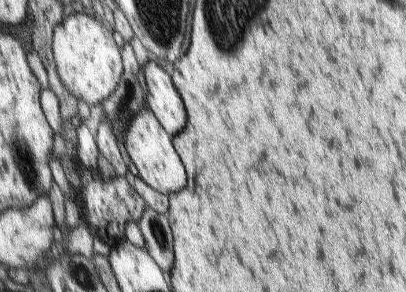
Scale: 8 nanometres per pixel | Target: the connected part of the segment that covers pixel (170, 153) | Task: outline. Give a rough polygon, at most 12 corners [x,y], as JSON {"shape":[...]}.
{"shape":[[150,109],[121,138],[138,177],[160,194],[186,186],[172,138]]}

